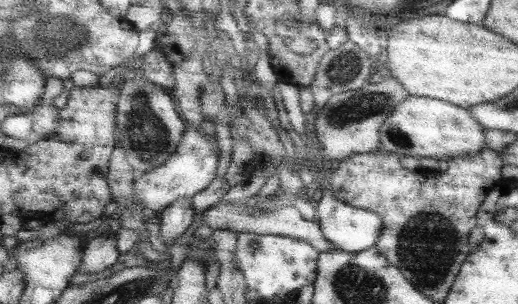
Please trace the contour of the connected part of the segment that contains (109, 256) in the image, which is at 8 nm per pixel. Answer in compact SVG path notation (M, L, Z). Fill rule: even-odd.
M107 234L95 238L83 252L79 274L101 274L103 270L111 270L119 258L121 254L117 252L117 242L113 238L107 238Z

